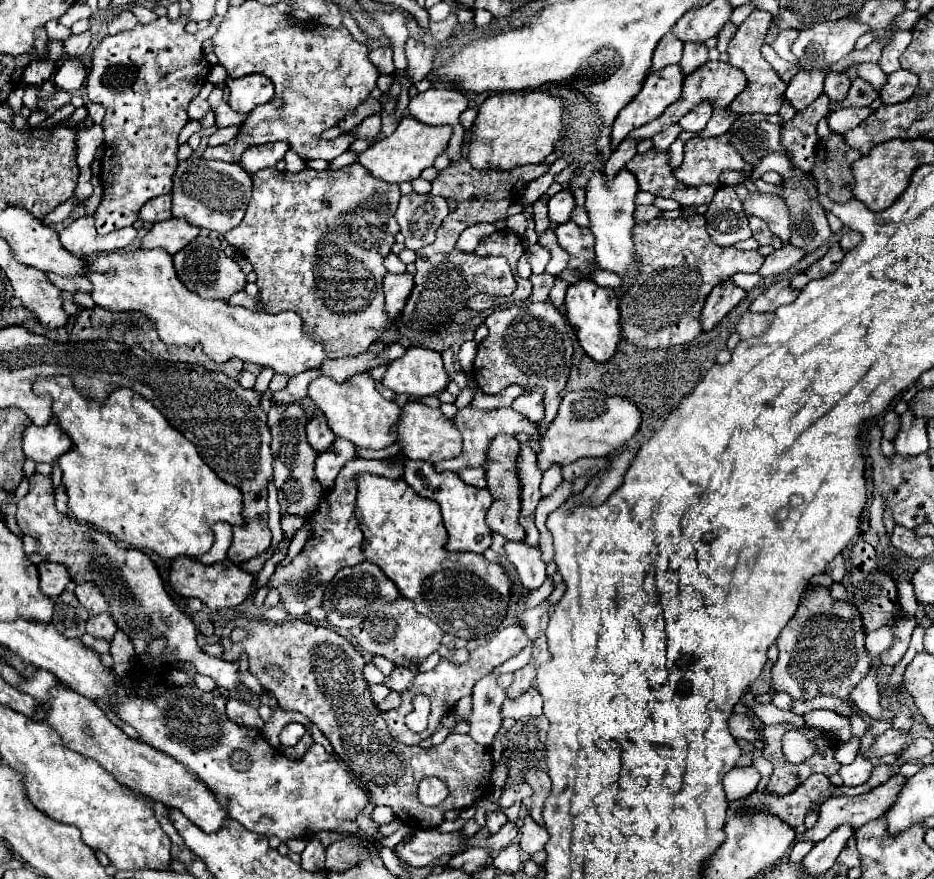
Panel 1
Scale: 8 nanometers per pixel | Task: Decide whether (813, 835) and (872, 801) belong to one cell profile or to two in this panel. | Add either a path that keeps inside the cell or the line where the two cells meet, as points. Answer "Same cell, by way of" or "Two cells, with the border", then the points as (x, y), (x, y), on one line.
Same cell, by way of (826, 823)

